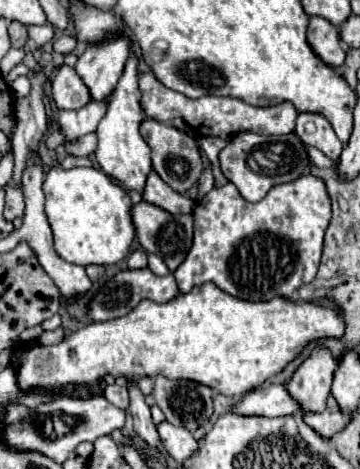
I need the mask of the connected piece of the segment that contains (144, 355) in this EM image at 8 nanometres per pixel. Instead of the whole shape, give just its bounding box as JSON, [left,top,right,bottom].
[18,283,344,397]

